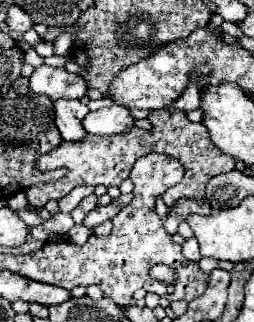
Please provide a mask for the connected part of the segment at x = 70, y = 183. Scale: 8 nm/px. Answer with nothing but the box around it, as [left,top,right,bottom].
[24,106,236,208]

